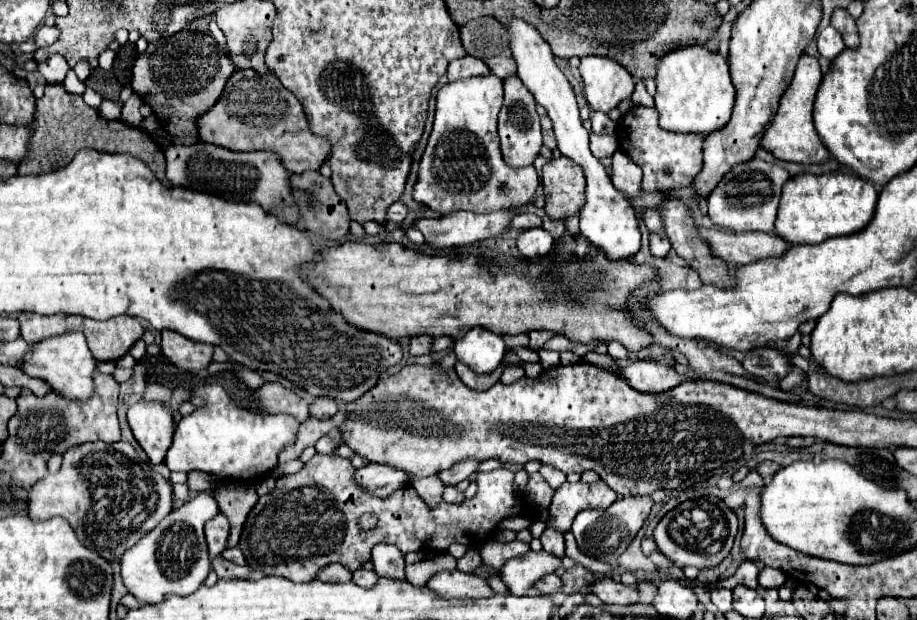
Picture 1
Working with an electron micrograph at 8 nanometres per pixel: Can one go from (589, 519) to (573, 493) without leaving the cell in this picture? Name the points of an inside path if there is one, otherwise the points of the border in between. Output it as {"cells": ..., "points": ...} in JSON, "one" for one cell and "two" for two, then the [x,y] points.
{"cells":"two","points":[[571,531],[572,524],[574,523],[576,516],[580,512],[589,509],[608,509],[612,504],[614,504],[616,500],[619,500],[620,497]]}

